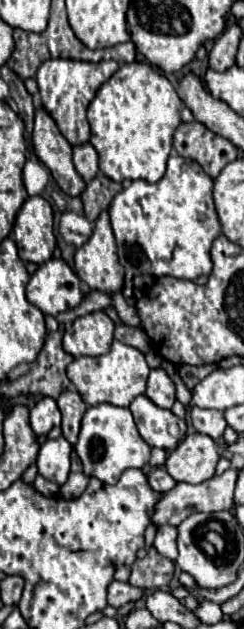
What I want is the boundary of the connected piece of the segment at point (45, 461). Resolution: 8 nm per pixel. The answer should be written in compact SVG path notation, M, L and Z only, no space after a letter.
M63 437L45 441L39 447L35 461L39 475L63 485L69 475L69 455L71 455L71 445Z

